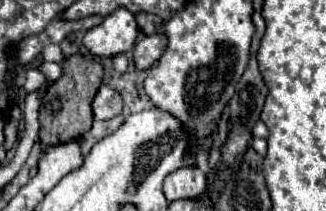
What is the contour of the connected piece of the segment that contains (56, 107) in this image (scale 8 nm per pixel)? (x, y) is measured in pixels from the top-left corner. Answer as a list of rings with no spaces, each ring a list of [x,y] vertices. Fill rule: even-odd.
[[[73,54],[63,62],[63,76],[49,86],[39,108],[39,138],[45,146],[57,146],[81,138],[91,130],[93,110],[91,102],[101,86],[103,68],[93,58],[83,58],[83,54]]]

